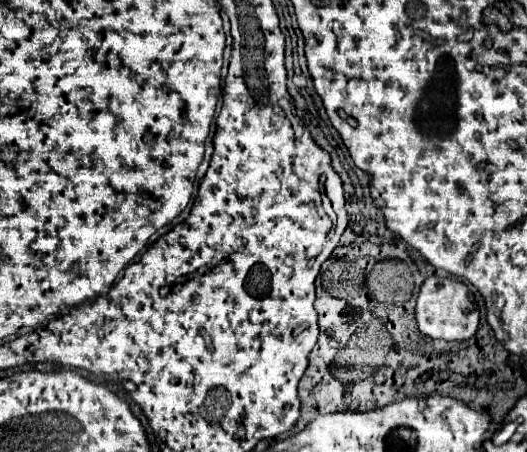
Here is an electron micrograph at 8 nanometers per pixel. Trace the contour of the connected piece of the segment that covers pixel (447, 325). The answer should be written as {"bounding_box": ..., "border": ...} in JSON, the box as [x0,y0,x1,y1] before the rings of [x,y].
{"bounding_box":[417,276,479,340],"border":[[[431,276],[423,282],[419,296],[417,296],[417,324],[421,334],[429,338],[441,338],[441,340],[469,340],[475,336],[479,328],[479,310],[475,308],[471,300],[469,288],[459,280],[449,278],[437,278]]]}

